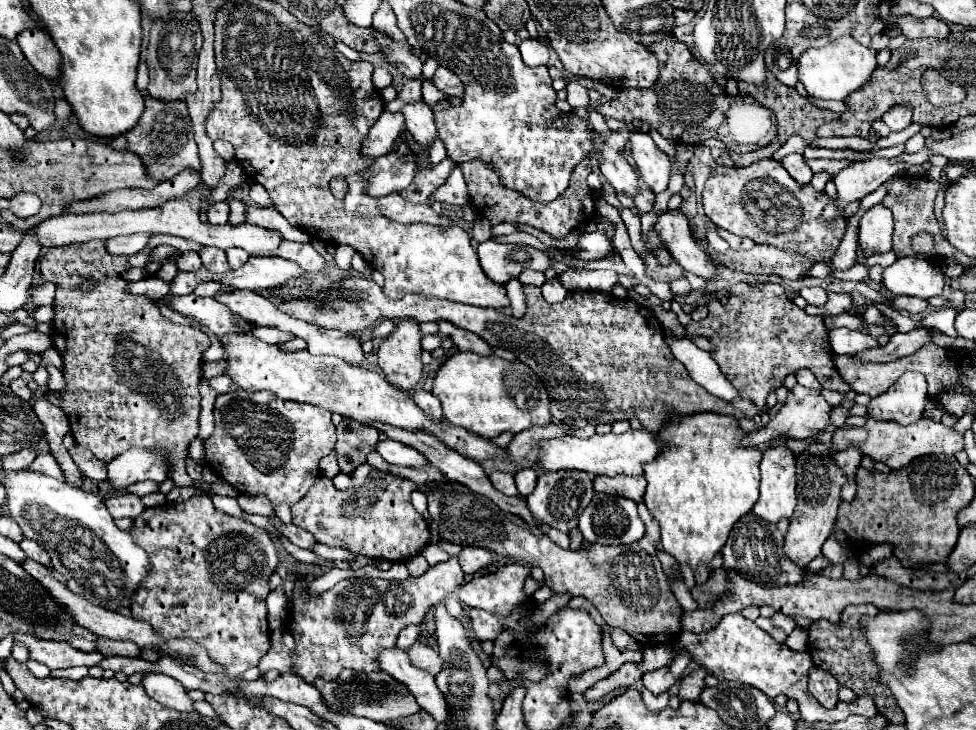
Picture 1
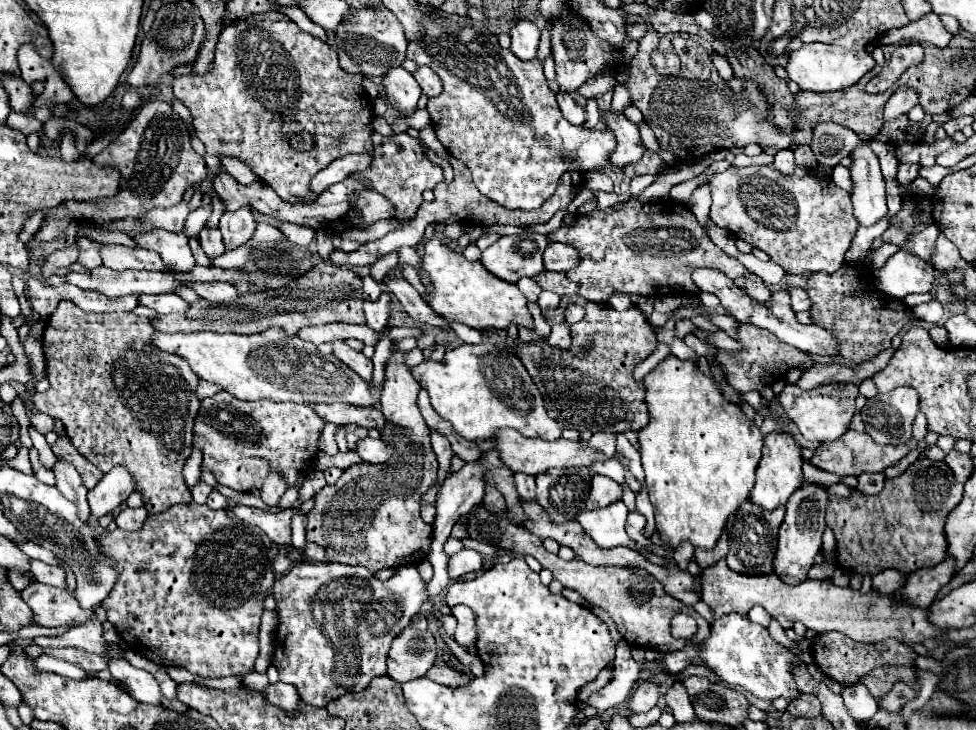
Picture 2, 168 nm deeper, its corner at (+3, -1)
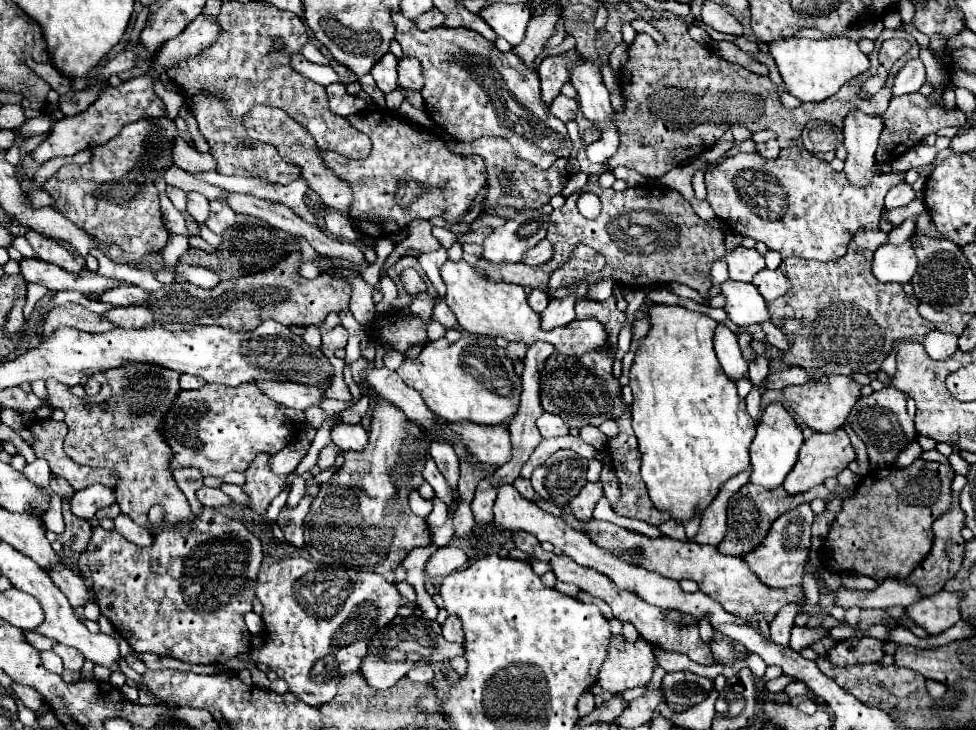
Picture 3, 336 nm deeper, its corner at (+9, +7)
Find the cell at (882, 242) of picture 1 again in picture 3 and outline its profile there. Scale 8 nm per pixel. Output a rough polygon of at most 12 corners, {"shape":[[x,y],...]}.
{"shape":[[880,117],[844,119],[844,173],[864,189],[874,173]]}

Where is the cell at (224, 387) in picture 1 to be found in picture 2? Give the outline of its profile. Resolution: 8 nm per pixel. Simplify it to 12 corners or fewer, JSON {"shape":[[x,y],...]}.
{"shape":[[204,379],[198,381],[196,395],[212,397],[220,391],[218,385]]}

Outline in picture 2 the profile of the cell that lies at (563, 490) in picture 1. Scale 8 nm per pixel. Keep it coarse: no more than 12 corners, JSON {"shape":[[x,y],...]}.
{"shape":[[590,469],[536,475],[536,501],[556,523],[586,507]]}

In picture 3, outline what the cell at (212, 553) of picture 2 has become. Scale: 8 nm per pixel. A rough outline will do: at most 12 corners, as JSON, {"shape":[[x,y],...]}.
{"shape":[[202,507],[150,547],[92,529],[78,567],[136,653],[250,651],[260,539]]}

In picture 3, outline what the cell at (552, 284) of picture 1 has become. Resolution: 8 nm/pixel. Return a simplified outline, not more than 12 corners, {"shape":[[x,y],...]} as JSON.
{"shape":[[532,289],[528,303],[536,313],[548,305],[548,295],[540,289]]}

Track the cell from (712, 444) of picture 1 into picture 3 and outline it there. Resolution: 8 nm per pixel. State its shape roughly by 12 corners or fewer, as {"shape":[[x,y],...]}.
{"shape":[[654,305],[630,369],[652,505],[702,515],[756,423],[716,321]]}

